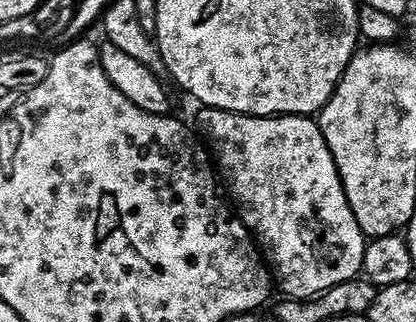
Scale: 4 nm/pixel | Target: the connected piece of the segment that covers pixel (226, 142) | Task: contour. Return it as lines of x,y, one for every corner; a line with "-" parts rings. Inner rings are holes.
208,107
200,111
202,113
198,115
197,121
209,136
207,145
215,158
220,176
223,181
225,176
225,181
229,184
228,196
235,206
237,216
249,228
250,234
267,258
276,288
278,285
285,292
282,294
286,298
304,299
322,293
327,287
335,287
335,283
343,283
358,276
362,272
367,237
361,232
347,203
335,159
316,120
309,115
252,117
246,113

